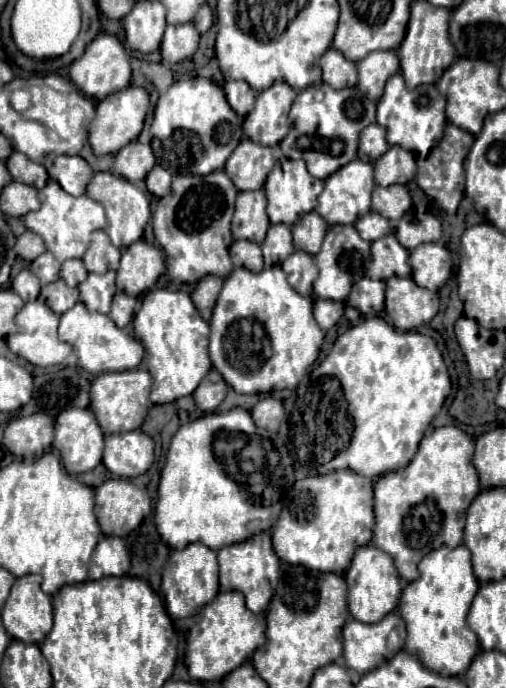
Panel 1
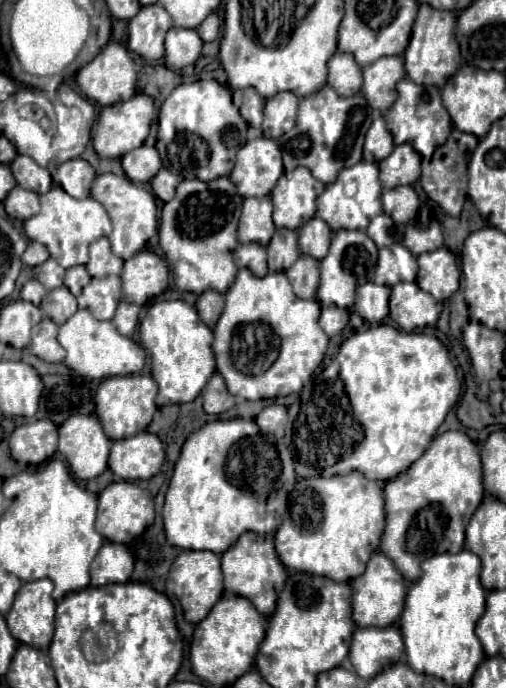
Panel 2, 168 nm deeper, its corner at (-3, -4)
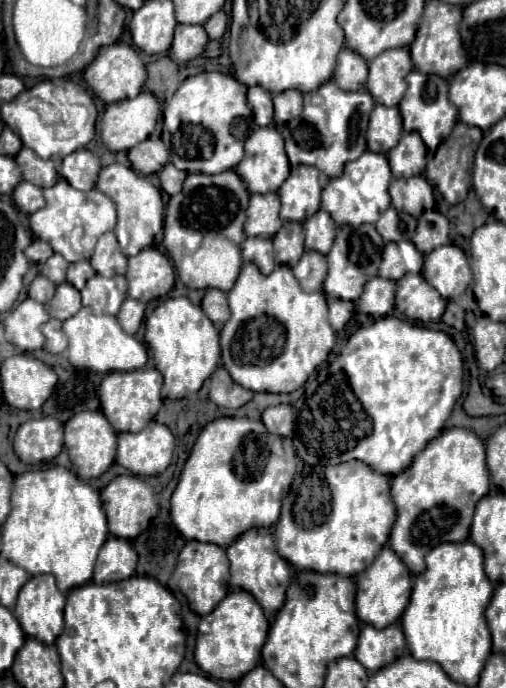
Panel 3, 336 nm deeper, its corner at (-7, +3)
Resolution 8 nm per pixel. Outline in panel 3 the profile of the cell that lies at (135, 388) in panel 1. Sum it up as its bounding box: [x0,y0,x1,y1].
[99,368,163,432]

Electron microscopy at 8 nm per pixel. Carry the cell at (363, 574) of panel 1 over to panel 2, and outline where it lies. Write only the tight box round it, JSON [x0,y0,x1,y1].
[351,553,405,627]

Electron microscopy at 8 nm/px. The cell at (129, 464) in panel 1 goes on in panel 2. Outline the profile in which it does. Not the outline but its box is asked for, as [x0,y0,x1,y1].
[109,431,165,481]

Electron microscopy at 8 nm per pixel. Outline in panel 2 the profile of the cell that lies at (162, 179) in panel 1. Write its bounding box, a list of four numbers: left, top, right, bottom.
[151,169,181,201]

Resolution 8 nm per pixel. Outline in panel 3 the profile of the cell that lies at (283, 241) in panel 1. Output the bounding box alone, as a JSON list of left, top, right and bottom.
[273,222,303,266]

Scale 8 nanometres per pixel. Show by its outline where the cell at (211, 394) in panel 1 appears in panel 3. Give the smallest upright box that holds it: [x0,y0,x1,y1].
[209,366,253,408]

